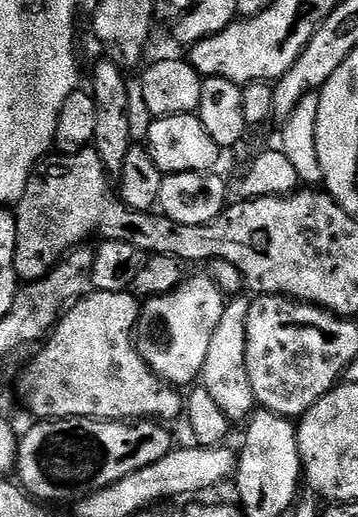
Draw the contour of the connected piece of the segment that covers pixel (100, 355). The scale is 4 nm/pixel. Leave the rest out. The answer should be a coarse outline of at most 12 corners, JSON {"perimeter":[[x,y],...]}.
{"perimeter":[[93,290],[20,375],[36,421],[181,418],[136,352],[142,303]]}

